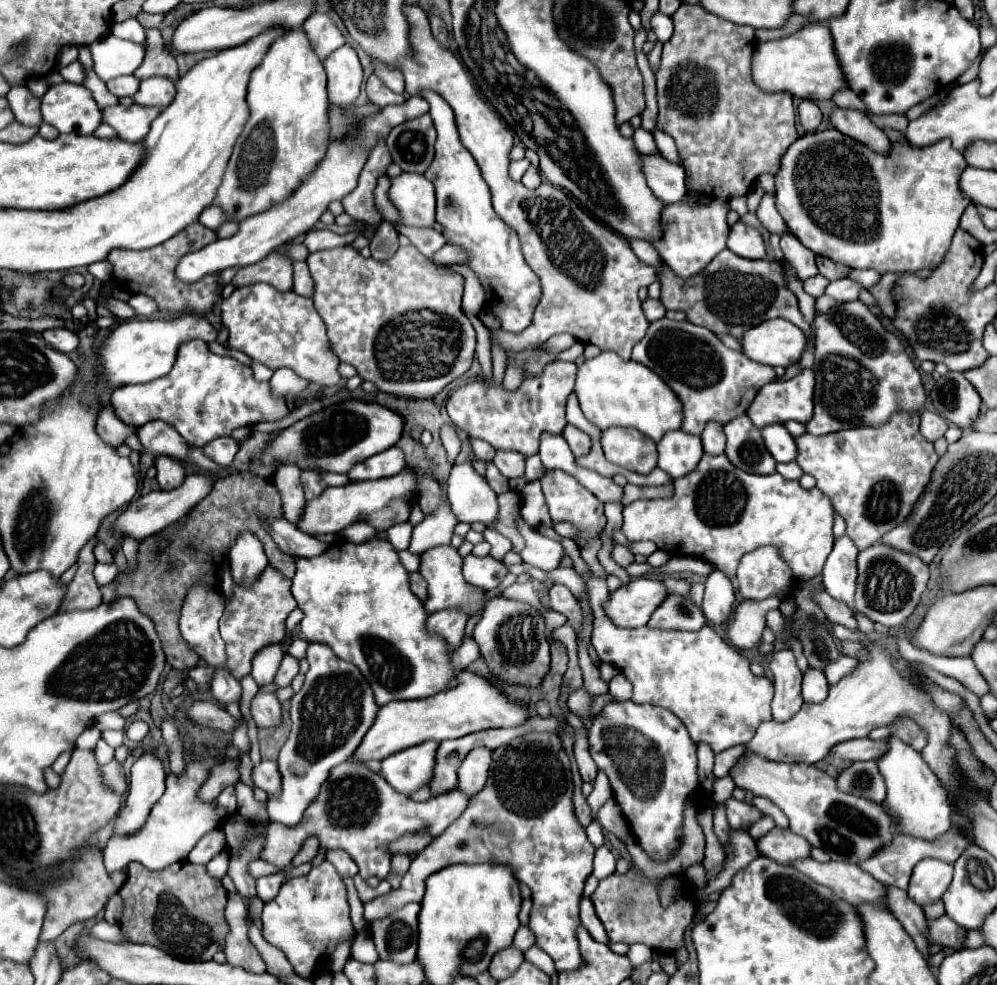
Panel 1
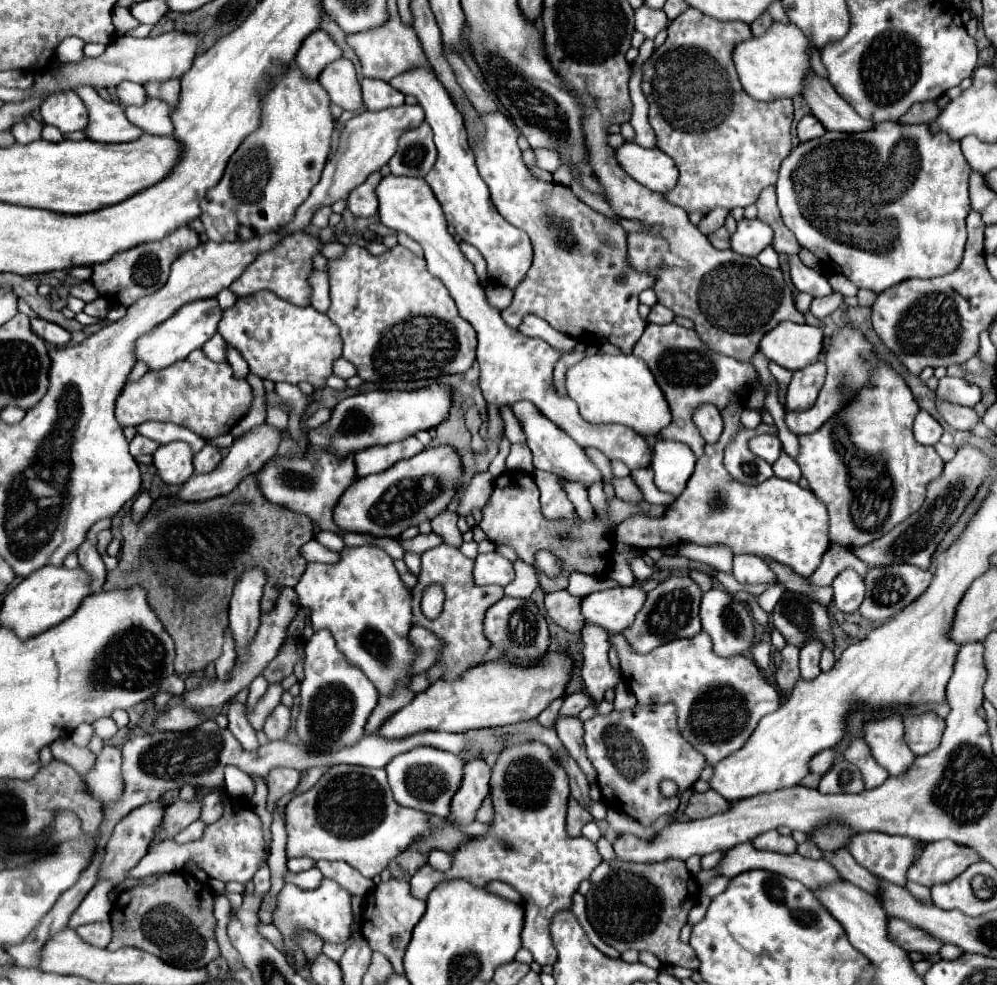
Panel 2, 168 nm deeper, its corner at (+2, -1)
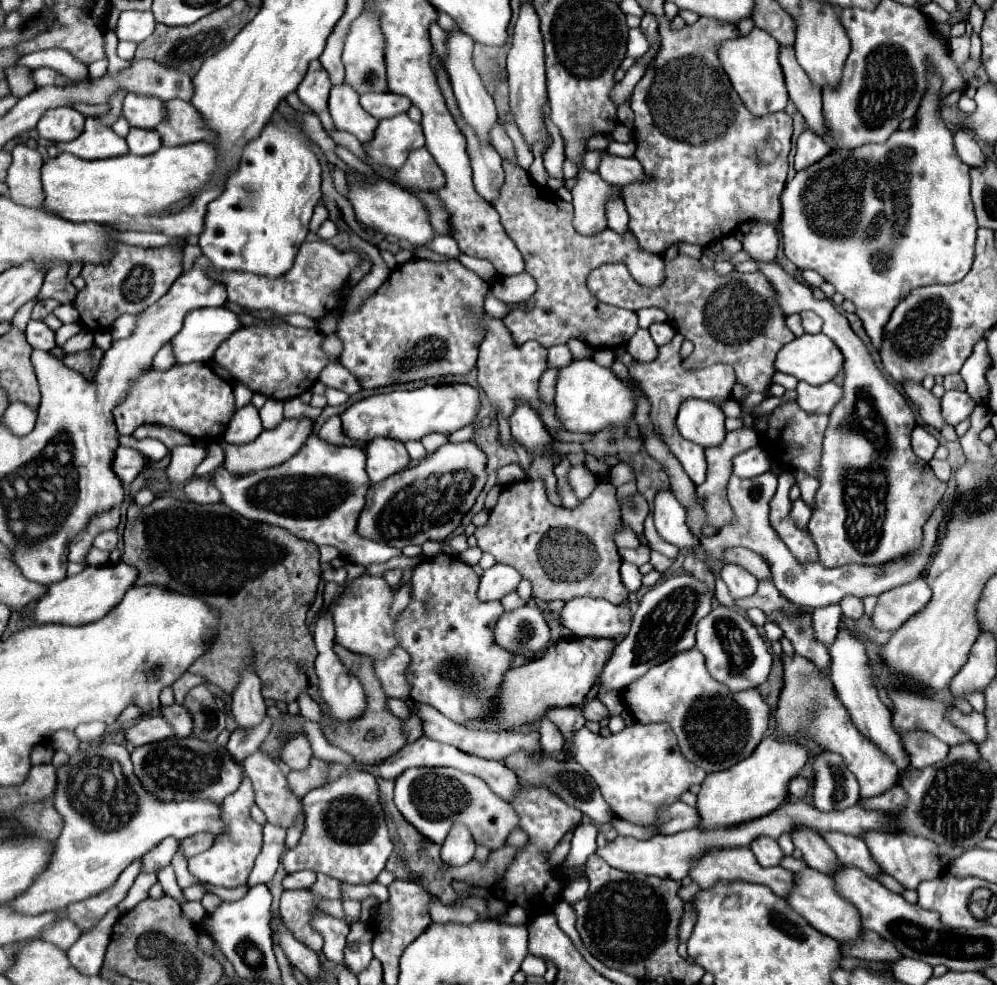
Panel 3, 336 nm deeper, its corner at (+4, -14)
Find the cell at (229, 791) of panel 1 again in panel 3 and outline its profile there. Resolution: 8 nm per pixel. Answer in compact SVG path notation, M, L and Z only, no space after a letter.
M199 832L199 834L191 836L191 838L185 838L185 840L181 842L181 848L183 848L183 852L185 852L185 858L191 858L191 856L195 856L195 854L199 854L199 852L205 852L207 848L211 848L213 840L215 840L215 838L213 838L211 832Z

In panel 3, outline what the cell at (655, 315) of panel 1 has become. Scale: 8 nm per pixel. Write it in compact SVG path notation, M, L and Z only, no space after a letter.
M659 322L659 324L651 324L649 326L649 332L651 332L651 338L655 340L657 346L663 346L667 344L673 336L675 336L675 330L667 324L667 322Z

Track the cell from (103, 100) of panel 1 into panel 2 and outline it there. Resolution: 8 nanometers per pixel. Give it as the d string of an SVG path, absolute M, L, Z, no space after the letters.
M69 37L69 39L63 39L59 45L57 45L57 59L61 63L73 63L73 61L81 61L83 59L83 47L85 47L85 41L77 39L77 37Z

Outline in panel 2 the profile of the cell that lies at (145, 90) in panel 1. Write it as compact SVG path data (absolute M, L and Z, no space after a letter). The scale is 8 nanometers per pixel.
M151 97L141 107L131 105L125 109L127 119L135 127L139 127L141 131L151 133L151 135L171 135L173 133L173 123L171 123L169 113L171 111L169 111L167 103L163 103L159 99L151 99Z

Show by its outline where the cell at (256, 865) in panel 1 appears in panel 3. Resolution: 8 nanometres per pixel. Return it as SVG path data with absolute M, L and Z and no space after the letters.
M317 900L317 908L331 914L331 916L339 916L339 918L345 918L343 916L343 908L341 908L341 900Z

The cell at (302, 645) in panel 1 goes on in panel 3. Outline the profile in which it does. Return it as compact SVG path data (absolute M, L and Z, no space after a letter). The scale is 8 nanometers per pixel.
M299 694L299 698L297 698L297 702L299 702L299 706L301 706L301 714L305 716L305 718L309 718L309 720L313 720L313 722L317 722L319 718L319 714L321 714L321 710L319 710L319 704L309 696L309 694Z

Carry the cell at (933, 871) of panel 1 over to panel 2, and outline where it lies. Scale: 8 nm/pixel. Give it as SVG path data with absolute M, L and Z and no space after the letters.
M953 841L927 843L923 855L907 871L907 879L931 887L935 883L945 883L961 875L965 867L981 861L981 855L971 847L961 847Z

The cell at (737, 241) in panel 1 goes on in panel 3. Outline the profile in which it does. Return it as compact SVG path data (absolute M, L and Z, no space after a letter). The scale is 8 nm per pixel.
M755 224L749 234L743 236L743 250L755 262L773 262L779 246L779 234L769 224Z

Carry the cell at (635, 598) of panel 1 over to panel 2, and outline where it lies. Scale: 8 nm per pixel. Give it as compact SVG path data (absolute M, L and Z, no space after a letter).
M637 585L589 593L581 599L581 615L587 623L603 627L607 633L625 631L645 603L645 591Z

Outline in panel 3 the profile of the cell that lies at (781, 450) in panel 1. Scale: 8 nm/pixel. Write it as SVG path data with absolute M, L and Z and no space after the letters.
M749 448L733 460L733 474L739 478L755 478L771 468L771 458L763 448Z

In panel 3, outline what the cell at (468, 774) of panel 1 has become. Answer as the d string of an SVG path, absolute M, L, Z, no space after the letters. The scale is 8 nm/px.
M453 824L441 846L441 856L449 866L463 866L475 854L475 840L465 824Z

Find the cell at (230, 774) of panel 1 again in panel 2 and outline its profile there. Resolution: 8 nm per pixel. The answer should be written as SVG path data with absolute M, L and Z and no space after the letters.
M197 795L197 799L193 803L185 803L185 801L177 799L171 807L165 809L163 831L161 831L159 839L161 841L173 839L179 831L187 829L193 821L197 821L199 813L201 813L201 795Z

